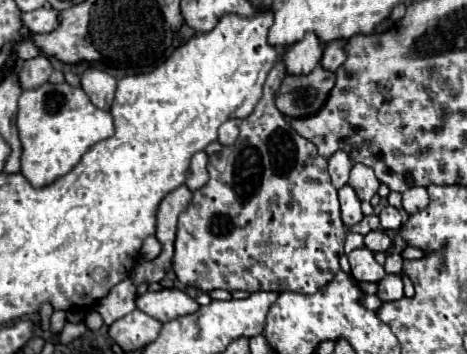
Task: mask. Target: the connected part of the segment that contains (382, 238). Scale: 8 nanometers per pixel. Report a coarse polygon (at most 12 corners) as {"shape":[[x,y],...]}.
{"shape":[[382,230],[364,236],[366,248],[372,252],[388,252],[392,240]]}

